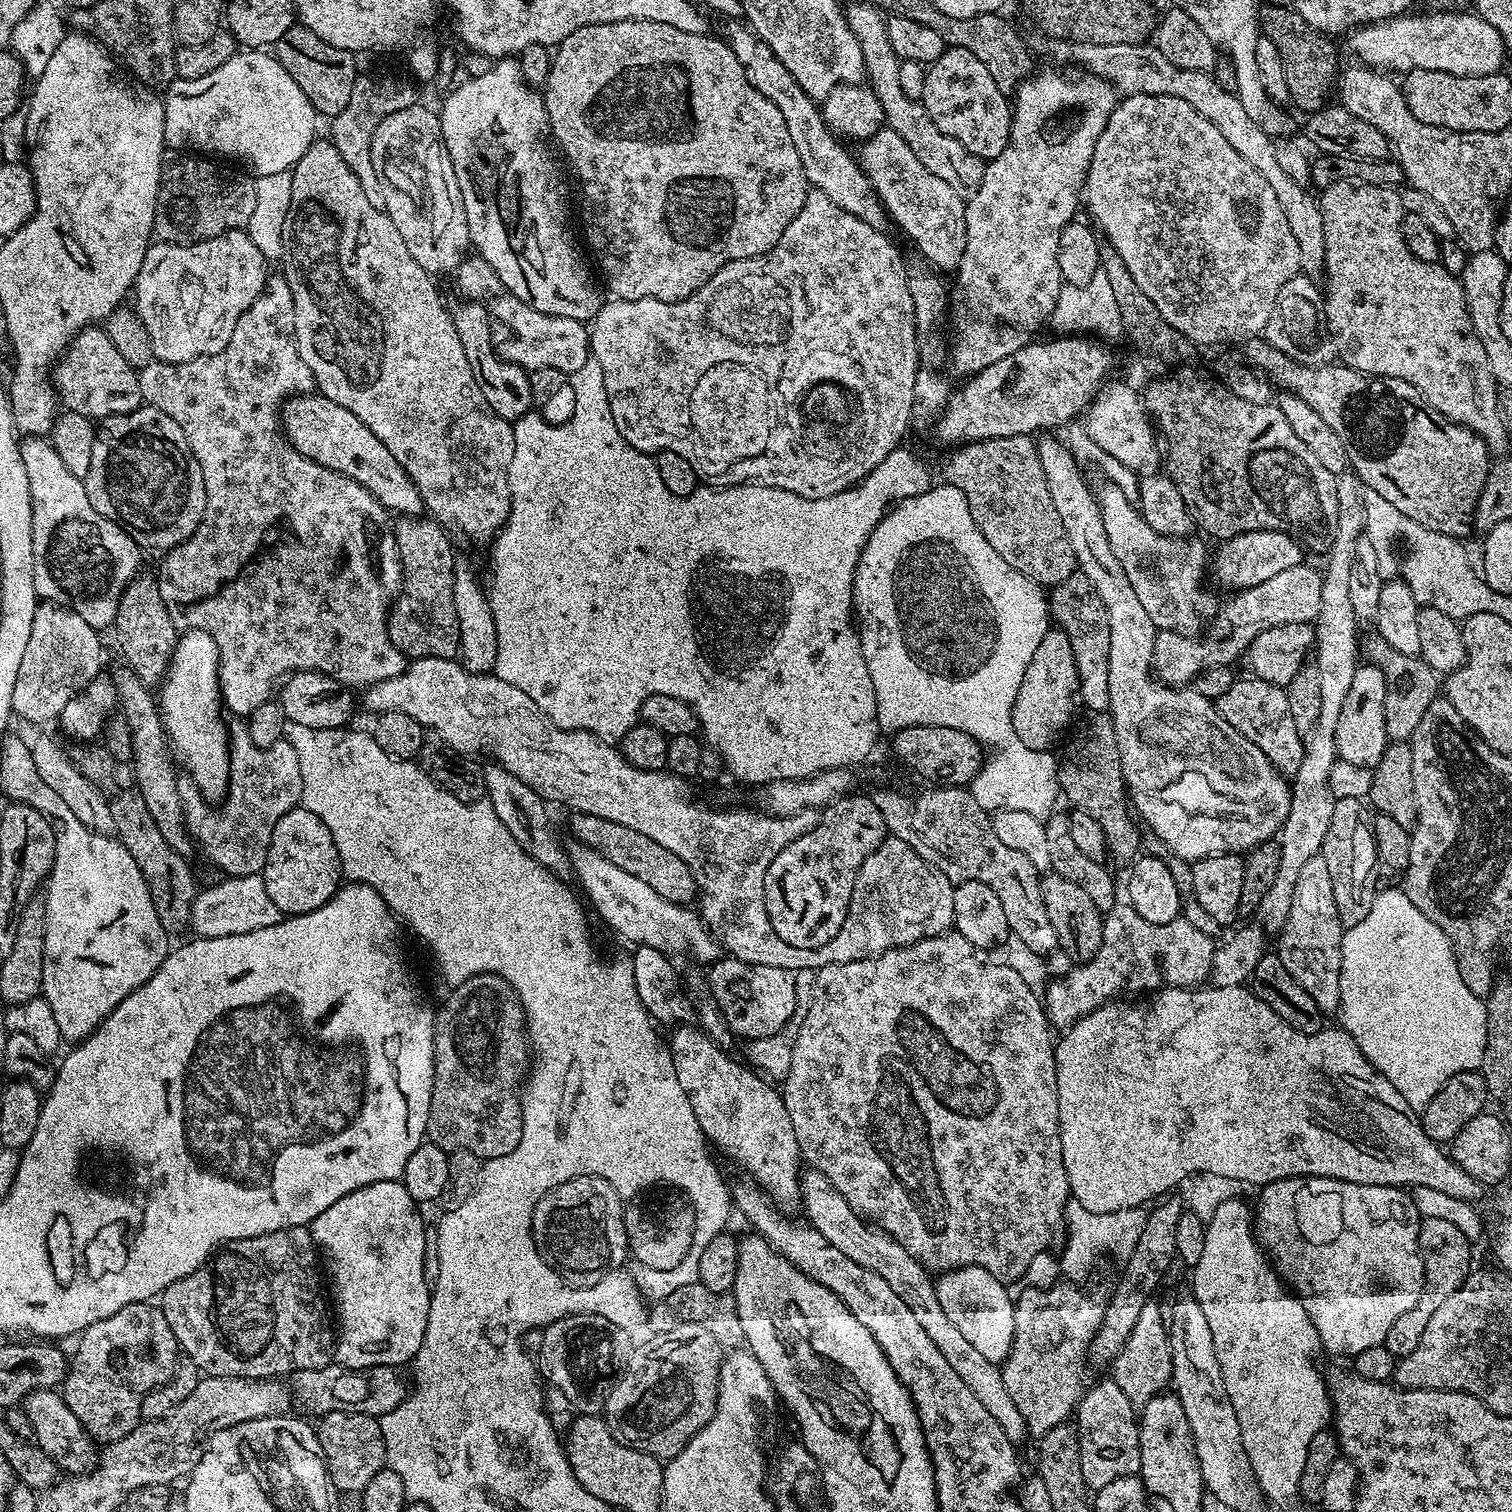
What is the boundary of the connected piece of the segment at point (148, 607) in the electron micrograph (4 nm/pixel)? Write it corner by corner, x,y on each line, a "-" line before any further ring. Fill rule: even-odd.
140,579
129,583
120,596
114,633
116,632
120,652
125,658
125,665
131,668
146,686
152,686
159,683
167,672
171,652
176,647
178,630
159,588
154,584
148,586

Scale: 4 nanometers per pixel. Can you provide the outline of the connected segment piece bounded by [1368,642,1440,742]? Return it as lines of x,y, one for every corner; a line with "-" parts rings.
1383,642
1376,644
1369,646
1368,654
1369,661
1385,673
1387,700
1384,702
1384,713
1387,736
1389,741
1406,742
1411,739
1430,703
1438,698
1440,680
1437,673
1420,657
1400,653

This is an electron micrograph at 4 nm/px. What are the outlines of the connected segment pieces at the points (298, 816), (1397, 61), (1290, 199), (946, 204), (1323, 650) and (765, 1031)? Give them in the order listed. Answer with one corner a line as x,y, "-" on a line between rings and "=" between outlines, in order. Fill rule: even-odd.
291,808
280,824
274,826
270,844
262,875
266,894
274,898
274,906
278,906
280,913
301,916
318,910
329,896
335,896
342,878
338,873
334,838
329,834
327,824
321,824
309,808
=
1434,12
1430,16
1405,14
1393,16
1391,20
1379,20
1377,24
1365,24
1347,33
1348,48
1357,56
1359,63
1376,70
1407,74
1414,70
1438,70
1455,76
1494,76
1501,71
1506,49
1504,40
1490,26
1490,22
1468,12
=
1066,40
1055,41
1056,52
1064,60
1077,60
1085,64
1096,76
1101,76
1101,81
1115,87
1117,93
1124,96
1136,96
1142,94
1154,94
1155,96
1169,96
1170,98
1182,98
1182,102
1190,102
1202,118
1214,122
1218,130
1222,130
1222,138
1270,182
1274,194
1278,194
1278,202
1286,214
1286,222
1290,222
1290,230
1298,242
1298,254
1300,255
1301,269
1309,277
1316,278
1324,270
1324,231
1322,230
1322,216
1319,203
1314,202
1307,196
1305,185
1296,184
1292,178
1278,166
1278,154
1273,137
1263,132
1246,114
1242,102
1237,98
1235,91
1223,89
1212,74
1207,72
1195,72
1194,70
1182,70
1176,68
1174,62
1169,62
1166,57
1156,49
1155,43
1145,42
1142,44
1077,44
=
882,126
861,144
864,145
858,151
858,163
880,197
891,223
893,220
908,234
930,263
944,272
955,273
964,261
966,242
970,238
964,213
965,197
950,182
942,182
942,178
930,174
893,128
=
1344,474
1337,479
1336,498
1338,522
1332,534
1332,545
1326,550
1328,565
1322,568
1321,603
1314,621
1316,630
1314,663
1318,672
1318,690
1321,694
1322,706
1318,709
1318,722
1314,722
1314,730
1310,730
1310,734
1304,740
1304,757
1294,775
1295,795
1293,795
1284,827
1278,833
1280,845
1278,874
1274,878
1274,886
1266,890
1266,898
1262,898
1258,909
1258,917
1260,916
1258,924
1268,934
1279,933
1286,922
1294,898
1294,886
1298,886
1298,874
1302,871
1302,865
1308,859
1321,855
1326,830
1330,826
1330,818
1334,814
1336,805
1329,784
1332,779
1332,767
1338,759
1334,730
1338,728
1338,714
1342,712
1342,702
1346,700
1350,682
1354,682
1354,674
1358,667
1358,661
1356,661
1358,621
1350,604
1350,591
1348,590
1351,582
1351,558
1354,556
1355,540
1364,529
1362,488
1355,475
=
735,958
717,959
709,968
712,968
708,972
711,1003
733,1037
741,1036
745,1042
751,1042
768,1040
785,1031
788,1019
796,1012
796,980
789,969
747,964

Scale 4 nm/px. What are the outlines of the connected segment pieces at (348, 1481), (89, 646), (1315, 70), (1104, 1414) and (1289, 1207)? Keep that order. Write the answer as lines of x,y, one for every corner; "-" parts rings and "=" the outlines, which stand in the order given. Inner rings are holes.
335,1412
319,1417
316,1437
320,1440
320,1452
328,1467
337,1493
363,1493
366,1482
374,1474
385,1471
388,1455
382,1438
380,1421
375,1416
357,1412
=
47,602
37,603
36,613
32,619
32,625
30,626
30,638
26,642
26,650
22,650
22,662
18,662
18,670
16,676
12,677
12,690
10,693
10,708
13,713
16,712
24,720
52,720
55,721
59,717
60,711
66,706
66,702
70,702
76,697
77,692
83,692
85,686
92,680
97,679
98,673
96,672
100,668
100,642
96,638
98,636
97,629
92,628
87,622
85,622
81,616
69,612
68,609
59,607
55,604
49,604
=
1275,2
1261,7
1258,12
1258,23
1263,36
1270,38
1278,50
1282,60
1282,70
1286,70
1286,86
1291,103
1296,103
1304,111
1311,114
1325,107
1328,91
1334,88
1334,81
1338,76
1336,68
1336,48
1331,44
1329,37
1318,34
1302,14
1289,8
1278,6
=
1105,1378
1081,1395
1074,1409
1076,1431
1080,1433
1080,1457
1082,1478
1089,1490
1095,1490
1115,1482
1118,1478
1135,1476
1140,1470
1140,1425
1138,1408
1133,1397
1122,1394
1122,1386
=
1295,1176
1289,1180
1279,1180
1263,1185
1259,1189
1260,1201
1254,1204
1254,1235
1257,1244
1264,1249
1267,1259
1276,1270
1281,1281
1289,1282
1295,1276
1300,1276
1301,1292
1298,1292
1299,1301
1306,1310
1314,1330
1318,1332
1320,1347
1326,1353
1333,1352
1336,1356
1348,1356
1354,1358
1362,1354
1362,1350
1370,1350
1370,1346
1378,1346
1384,1343
1386,1334
1390,1334
1390,1326
1406,1314
1406,1310
1416,1308
1421,1303
1426,1291
1424,1286
1424,1268
1421,1266
1420,1254
1416,1246
1420,1233
1420,1221
1422,1219
1412,1203
1409,1193
1400,1186
1366,1186
1354,1182
1342,1182
1331,1180
1325,1176

